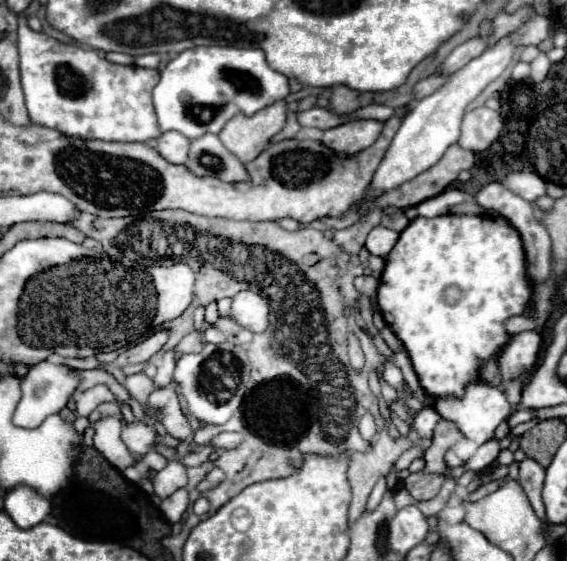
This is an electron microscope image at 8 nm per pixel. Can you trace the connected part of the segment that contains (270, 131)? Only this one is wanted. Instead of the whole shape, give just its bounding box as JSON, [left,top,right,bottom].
[218,101,286,163]

